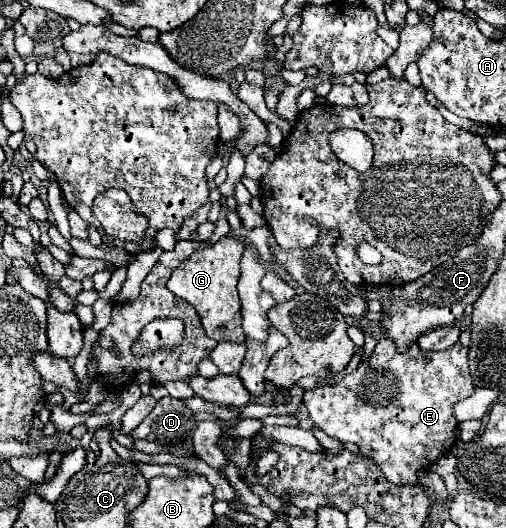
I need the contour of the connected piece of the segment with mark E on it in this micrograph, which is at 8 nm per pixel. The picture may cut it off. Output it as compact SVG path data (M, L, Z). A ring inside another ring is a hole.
M382 338L370 356L372 360L360 364L336 386L308 388L302 402L318 428L340 442L356 444L366 458L376 462L388 482L398 486L418 484L418 472L436 462L438 456L448 454L456 442L458 420L454 418L452 406L474 392L466 354L468 348L460 344L442 352L426 352L414 344L406 354L398 354L396 346L388 338Z

